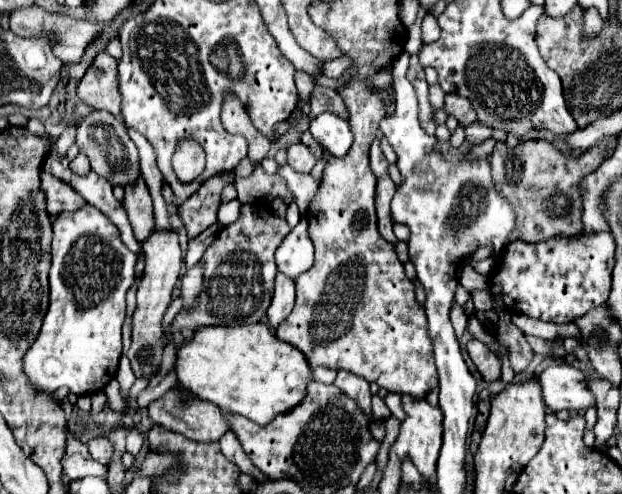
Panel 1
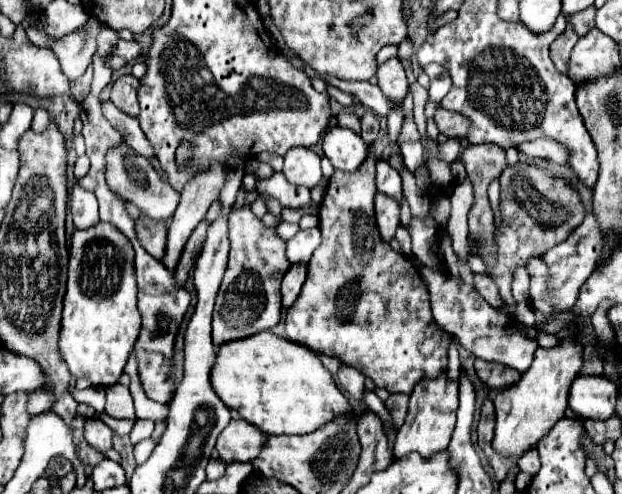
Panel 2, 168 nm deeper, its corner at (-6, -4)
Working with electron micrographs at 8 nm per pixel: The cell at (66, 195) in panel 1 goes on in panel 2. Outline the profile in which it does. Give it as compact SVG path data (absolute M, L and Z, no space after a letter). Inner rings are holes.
M78 184L72 188L72 218L74 218L76 228L80 230L92 228L100 222L96 196Z

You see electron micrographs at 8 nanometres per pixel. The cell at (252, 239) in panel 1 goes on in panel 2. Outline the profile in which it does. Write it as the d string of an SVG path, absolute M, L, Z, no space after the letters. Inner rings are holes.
M246 192L244 206L230 214L230 260L218 290L212 318L212 340L216 346L272 330L282 318L280 282L290 266L286 258L286 242L276 236L276 228L266 228L252 214L250 204L254 198L252 192Z

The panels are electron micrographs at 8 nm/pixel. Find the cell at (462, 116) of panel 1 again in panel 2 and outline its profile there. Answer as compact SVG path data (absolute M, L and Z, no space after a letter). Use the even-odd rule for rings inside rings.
M438 108L436 110L436 126L442 134L446 134L448 138L454 138L454 136L466 136L468 132L468 118L464 118L462 114L458 112L450 112L450 110L444 110L444 108Z

